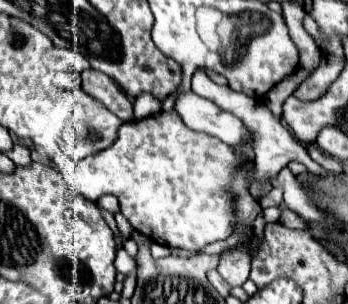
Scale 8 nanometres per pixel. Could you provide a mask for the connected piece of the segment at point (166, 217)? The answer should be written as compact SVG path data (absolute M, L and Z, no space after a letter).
M171 110L125 122L113 146L77 162L75 188L91 202L103 194L117 196L121 214L149 240L169 248L197 250L233 234L235 192L231 182L239 170L245 170L253 184L253 160L209 134L189 130Z

